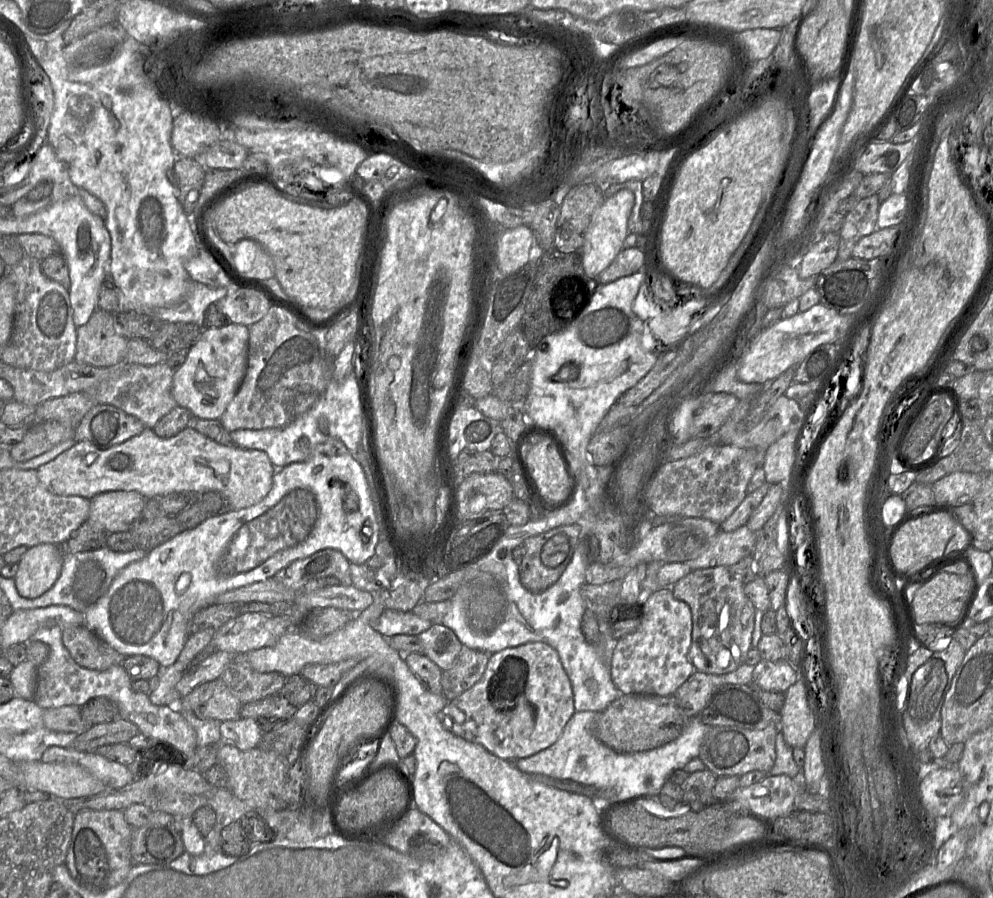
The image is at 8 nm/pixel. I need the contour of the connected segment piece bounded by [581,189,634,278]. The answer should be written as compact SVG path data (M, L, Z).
M622 189L611 197L605 198L581 246L582 265L589 278L597 278L623 249L624 239L629 233L628 219L633 205L634 194L629 189Z

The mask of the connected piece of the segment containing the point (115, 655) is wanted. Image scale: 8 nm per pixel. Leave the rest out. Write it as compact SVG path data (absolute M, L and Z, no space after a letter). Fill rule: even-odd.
M85 626L63 629L62 641L73 660L80 666L90 670L104 671L113 665L122 665L125 658L122 654Z

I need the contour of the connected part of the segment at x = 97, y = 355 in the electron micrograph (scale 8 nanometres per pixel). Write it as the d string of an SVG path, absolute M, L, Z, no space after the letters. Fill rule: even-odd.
M97 309L76 334L76 361L97 367L126 361L128 339L117 331L114 314Z

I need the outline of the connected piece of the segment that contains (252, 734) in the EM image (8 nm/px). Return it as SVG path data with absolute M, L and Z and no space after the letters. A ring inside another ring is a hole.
M238 718L220 723L222 742L235 746L241 751L258 747L262 730L252 718Z

